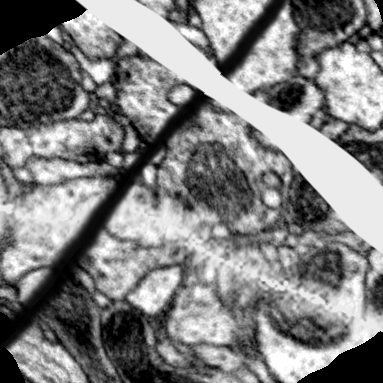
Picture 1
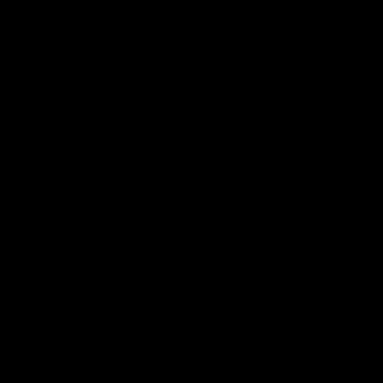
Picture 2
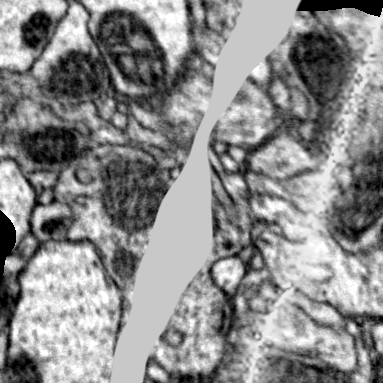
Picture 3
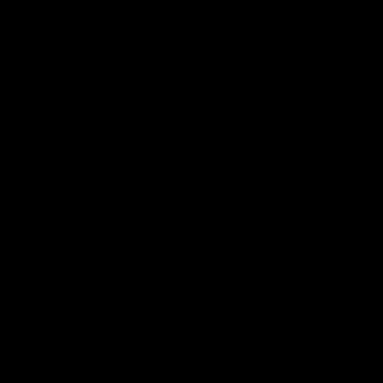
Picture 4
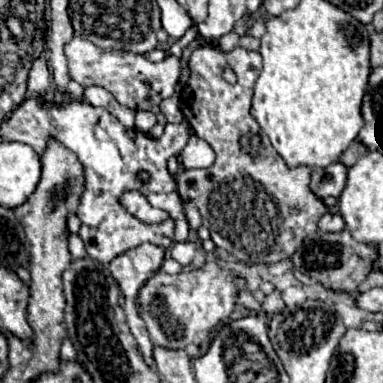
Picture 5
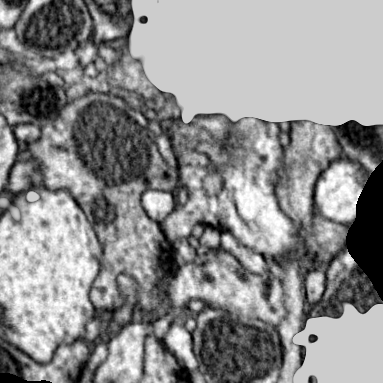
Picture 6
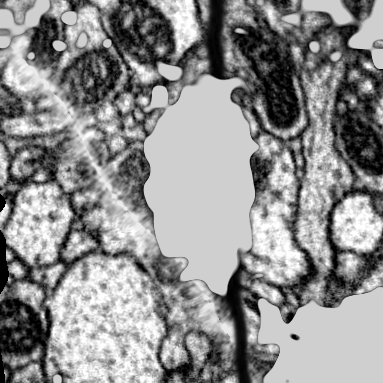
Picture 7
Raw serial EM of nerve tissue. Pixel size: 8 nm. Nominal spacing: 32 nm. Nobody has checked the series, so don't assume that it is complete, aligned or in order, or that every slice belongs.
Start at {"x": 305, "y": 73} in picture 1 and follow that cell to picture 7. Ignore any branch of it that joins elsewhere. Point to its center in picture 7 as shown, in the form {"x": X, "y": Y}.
{"x": 50, "y": 276}

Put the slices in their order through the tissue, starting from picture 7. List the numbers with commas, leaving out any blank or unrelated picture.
7, 6, 5, 3, 1

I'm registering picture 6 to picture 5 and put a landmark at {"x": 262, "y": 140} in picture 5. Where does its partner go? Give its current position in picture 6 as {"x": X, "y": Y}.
{"x": 93, "y": 216}

